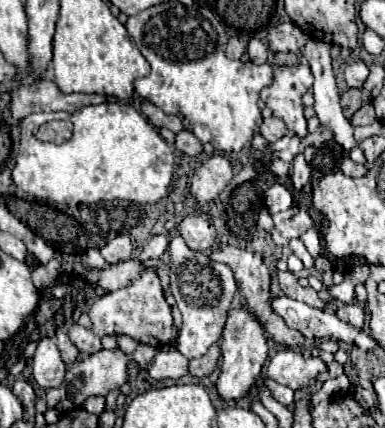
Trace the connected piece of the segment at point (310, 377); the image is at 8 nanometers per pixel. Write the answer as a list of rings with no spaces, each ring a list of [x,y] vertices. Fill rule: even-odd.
[[[290,346],[280,348],[266,364],[266,376],[278,384],[290,386],[294,392],[312,388],[322,372],[326,372],[326,364],[320,358],[304,356],[298,348]]]

